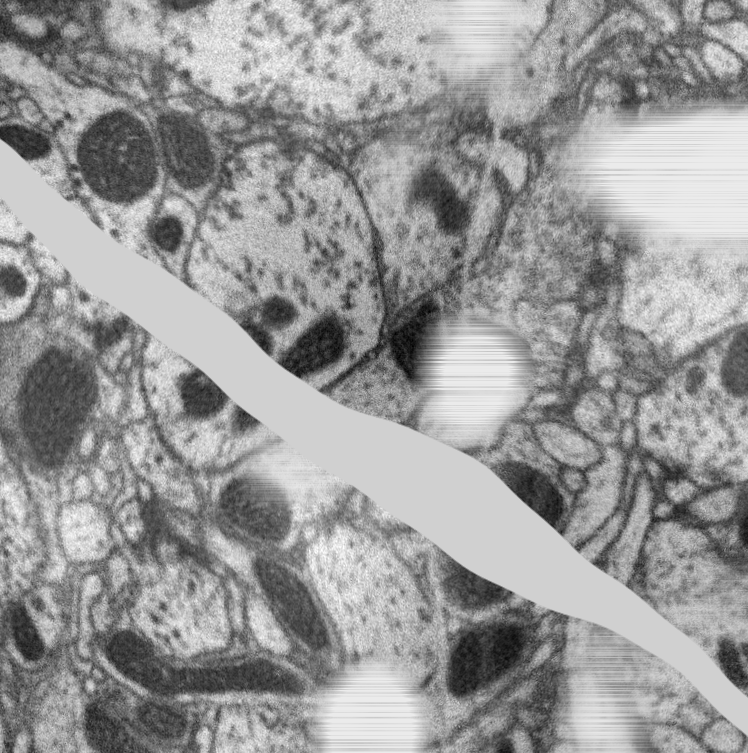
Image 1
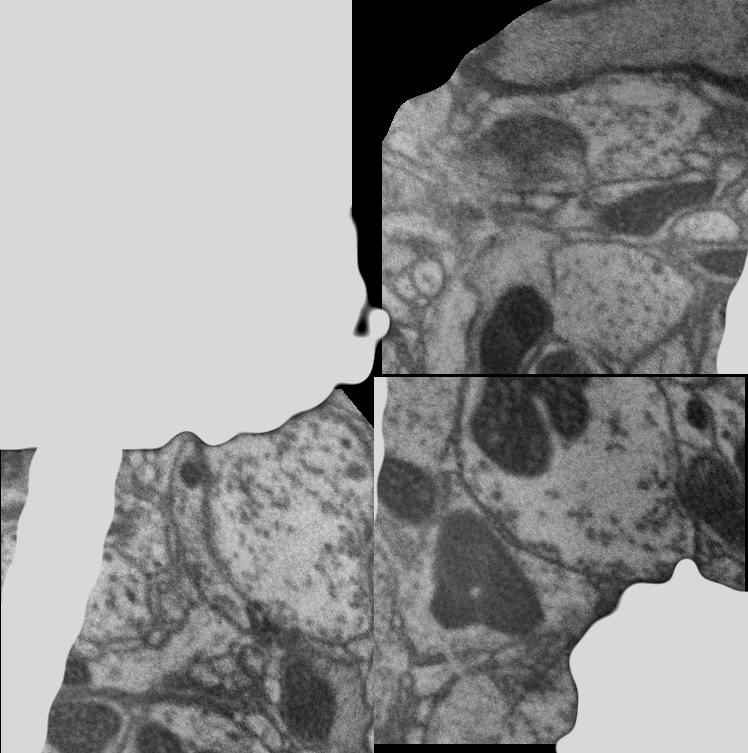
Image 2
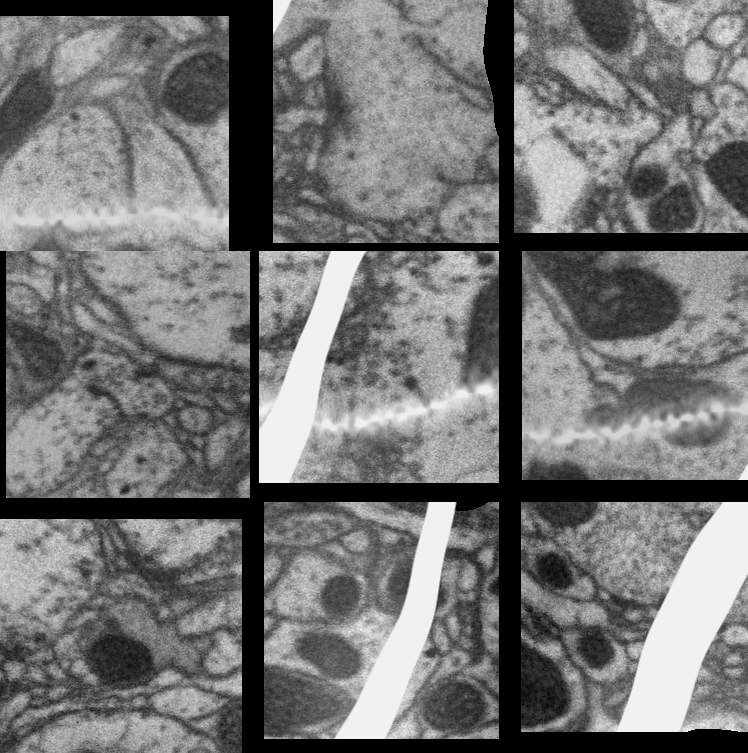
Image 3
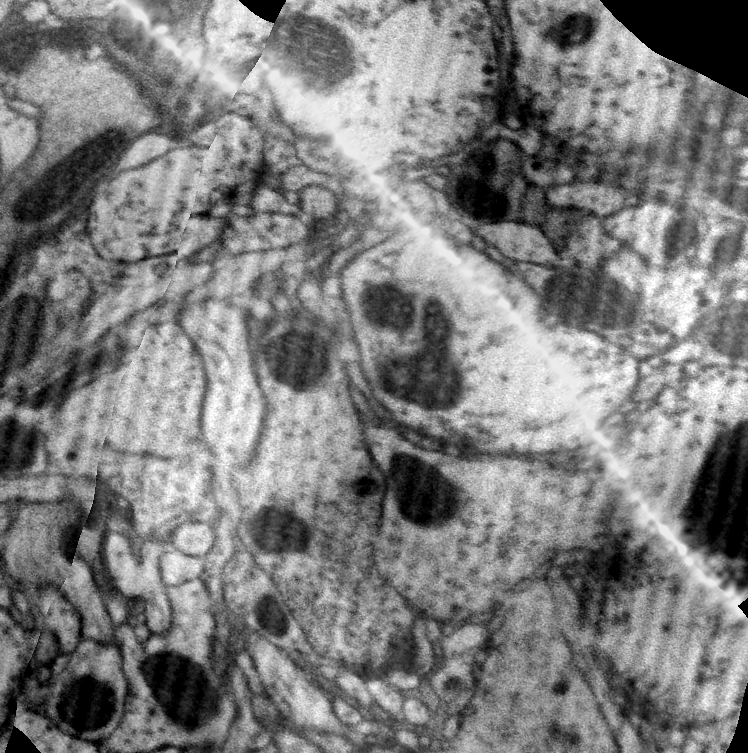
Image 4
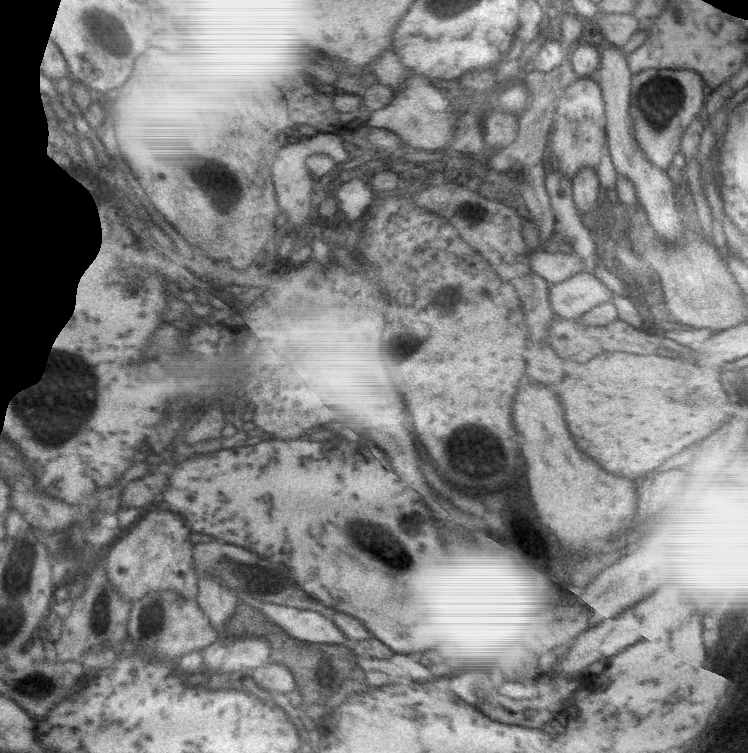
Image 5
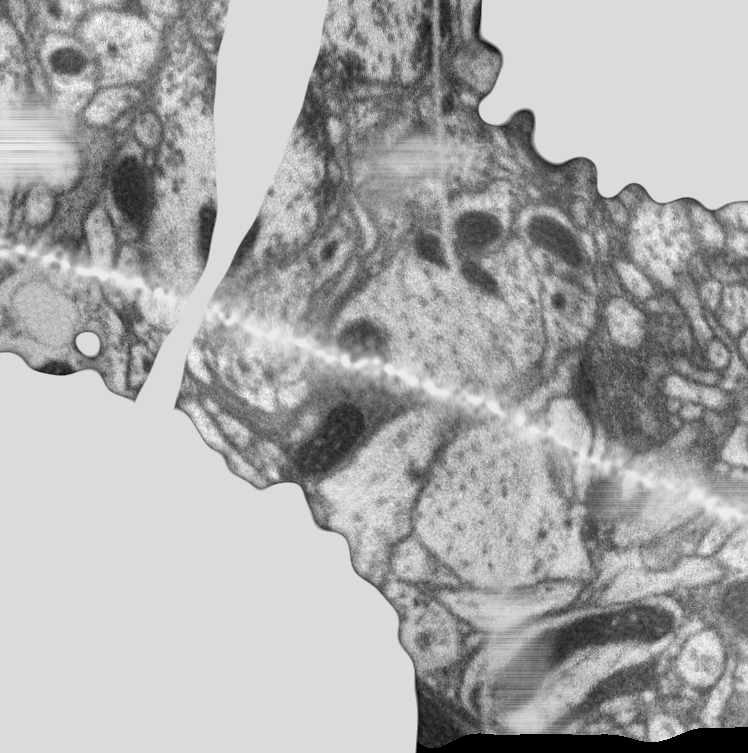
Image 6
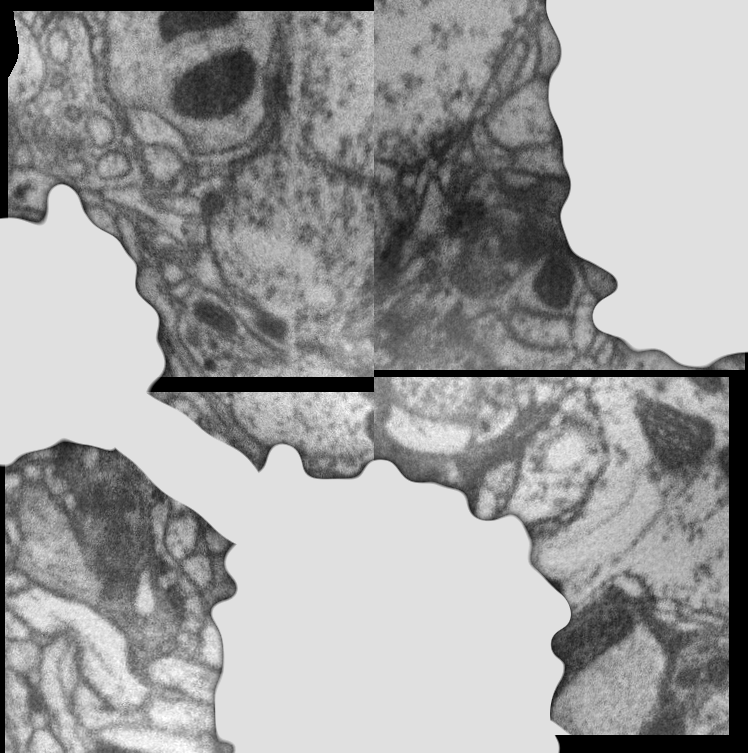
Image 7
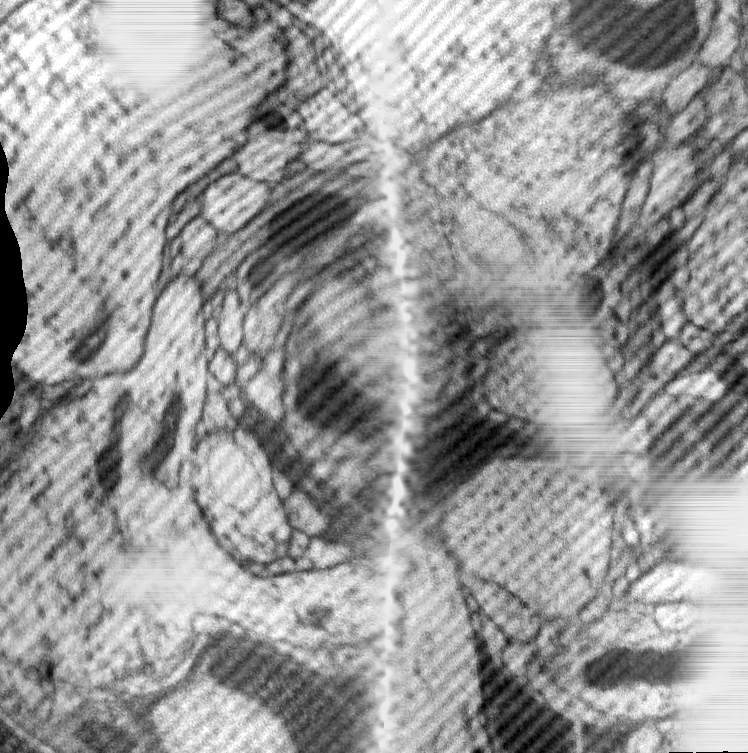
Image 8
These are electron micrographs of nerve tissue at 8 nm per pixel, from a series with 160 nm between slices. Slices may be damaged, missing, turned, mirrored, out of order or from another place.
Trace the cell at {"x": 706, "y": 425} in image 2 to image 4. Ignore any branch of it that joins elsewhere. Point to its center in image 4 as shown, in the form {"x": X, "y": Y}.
{"x": 521, "y": 241}

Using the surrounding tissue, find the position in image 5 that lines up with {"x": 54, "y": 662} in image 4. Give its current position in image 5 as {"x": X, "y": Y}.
{"x": 691, "y": 148}

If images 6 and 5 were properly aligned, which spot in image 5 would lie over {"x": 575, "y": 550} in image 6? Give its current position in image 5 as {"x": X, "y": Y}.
{"x": 705, "y": 351}

